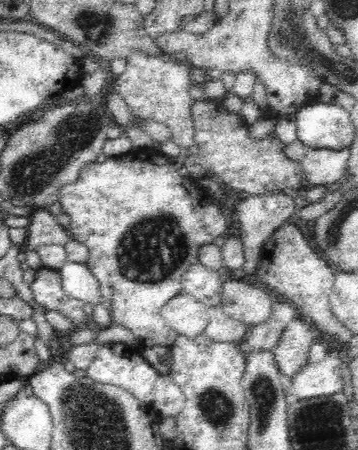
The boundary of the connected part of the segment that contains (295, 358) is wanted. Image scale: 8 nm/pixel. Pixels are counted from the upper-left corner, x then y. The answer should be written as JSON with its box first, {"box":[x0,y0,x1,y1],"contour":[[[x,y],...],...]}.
{"box":[273,318,317,380],"contour":[[[299,318],[287,324],[279,344],[273,348],[275,360],[283,376],[291,380],[297,374],[297,370],[305,366],[305,362],[309,360],[311,344],[315,344],[315,340],[317,340],[317,330],[313,324],[299,320]]]}

